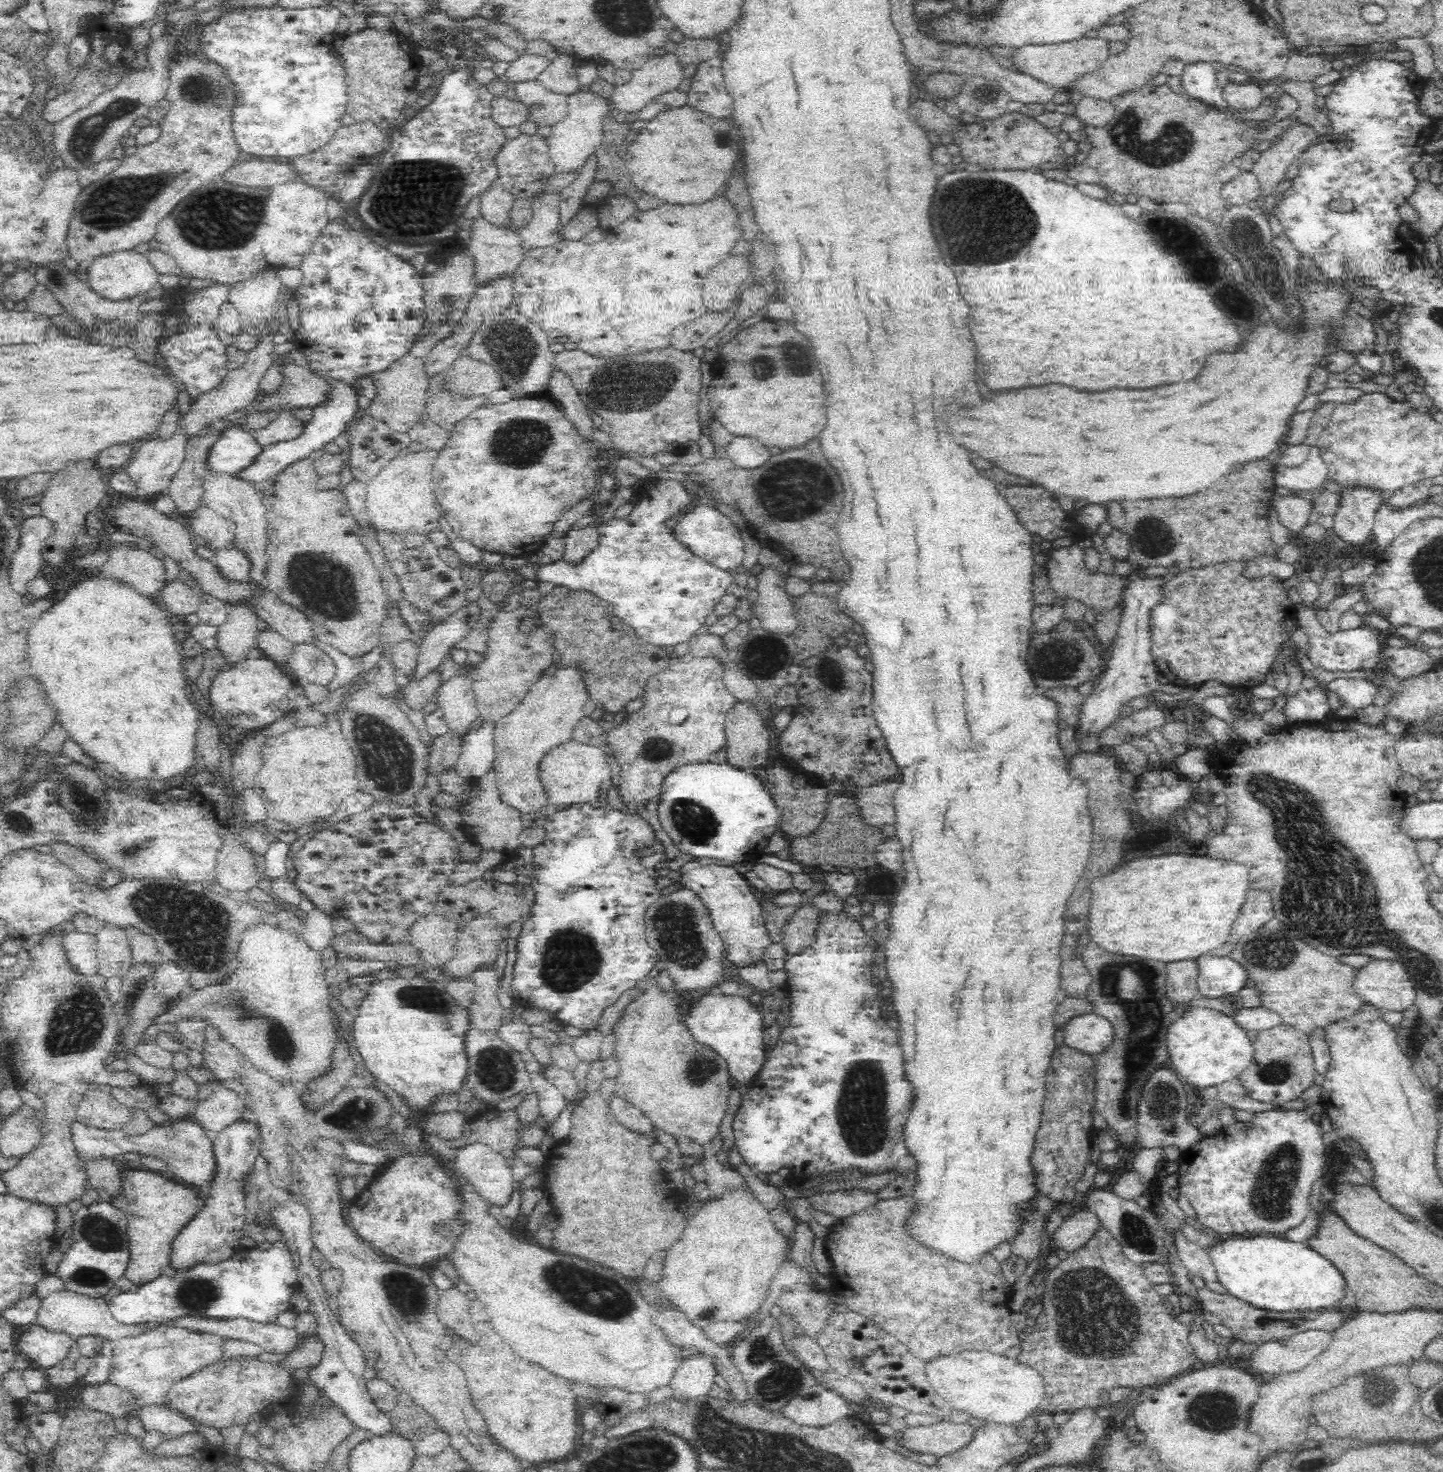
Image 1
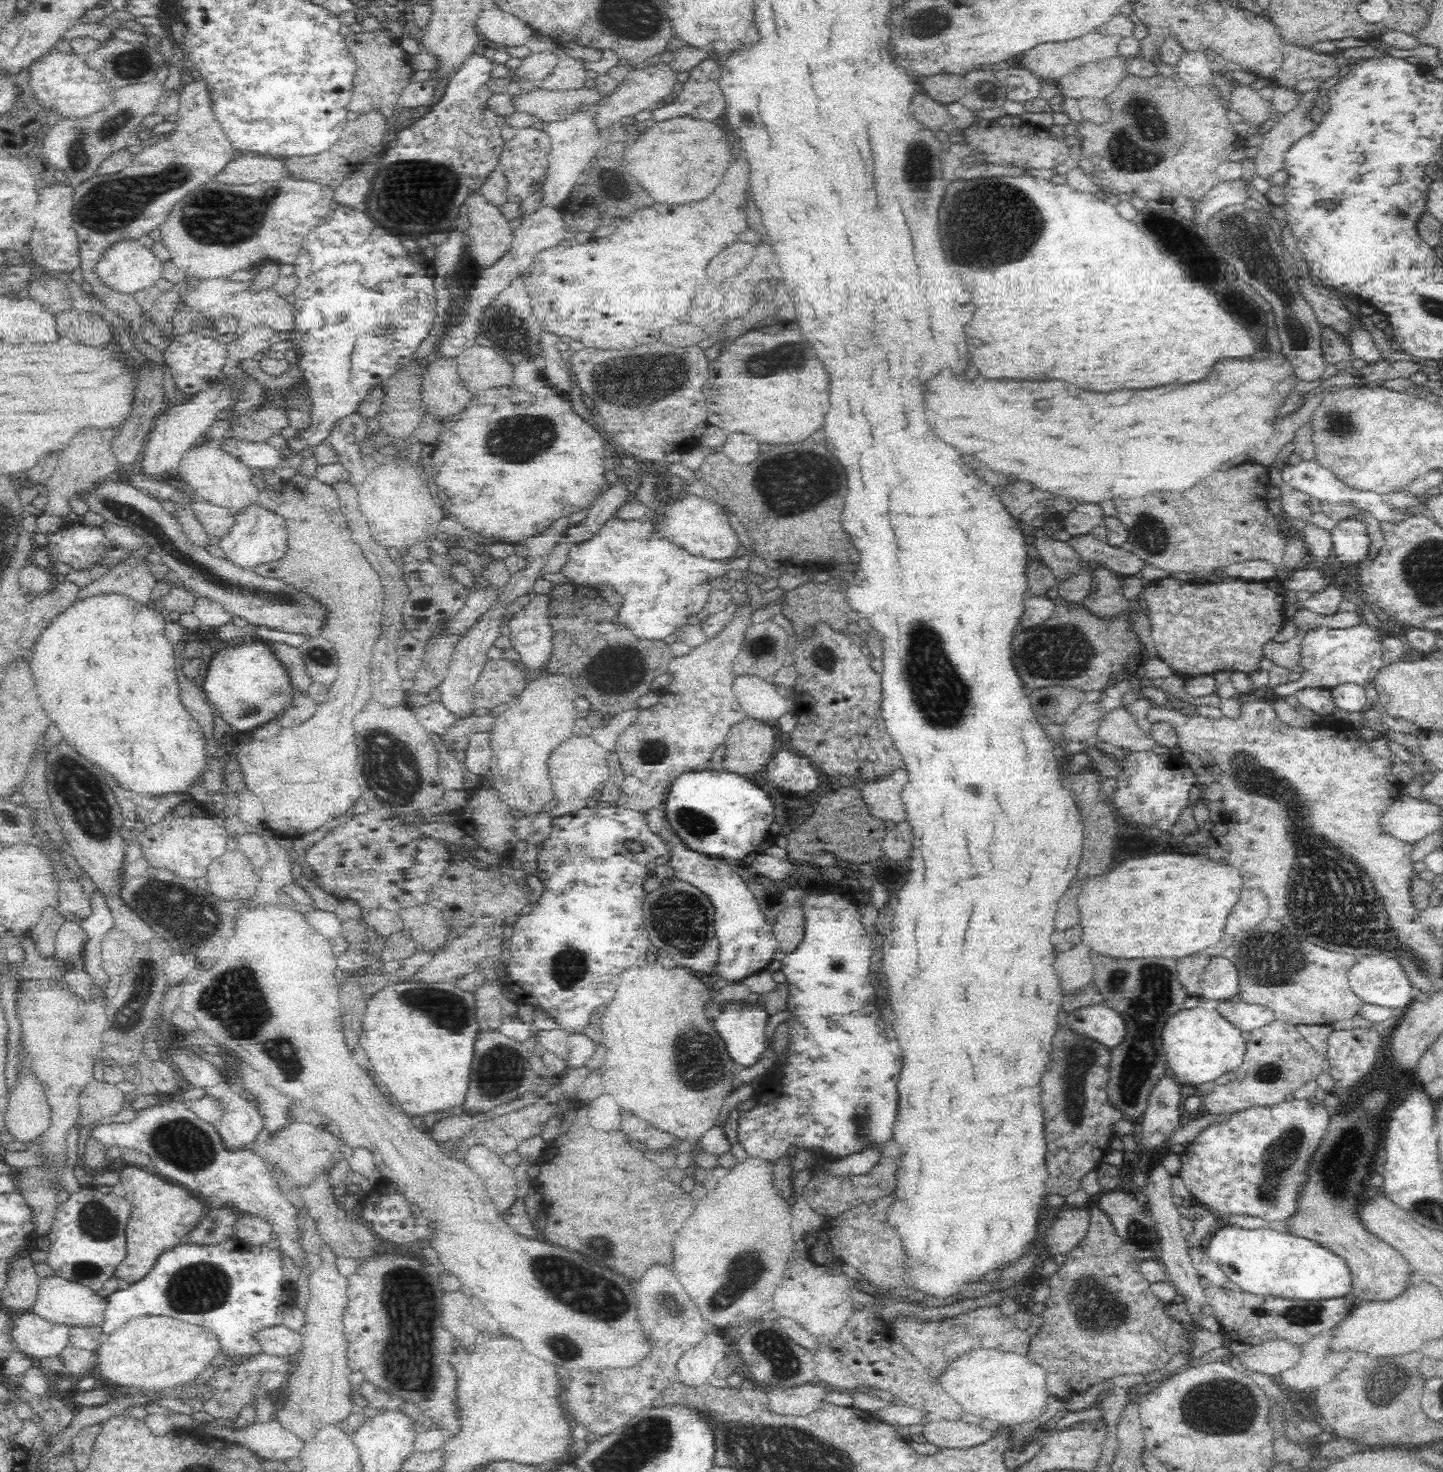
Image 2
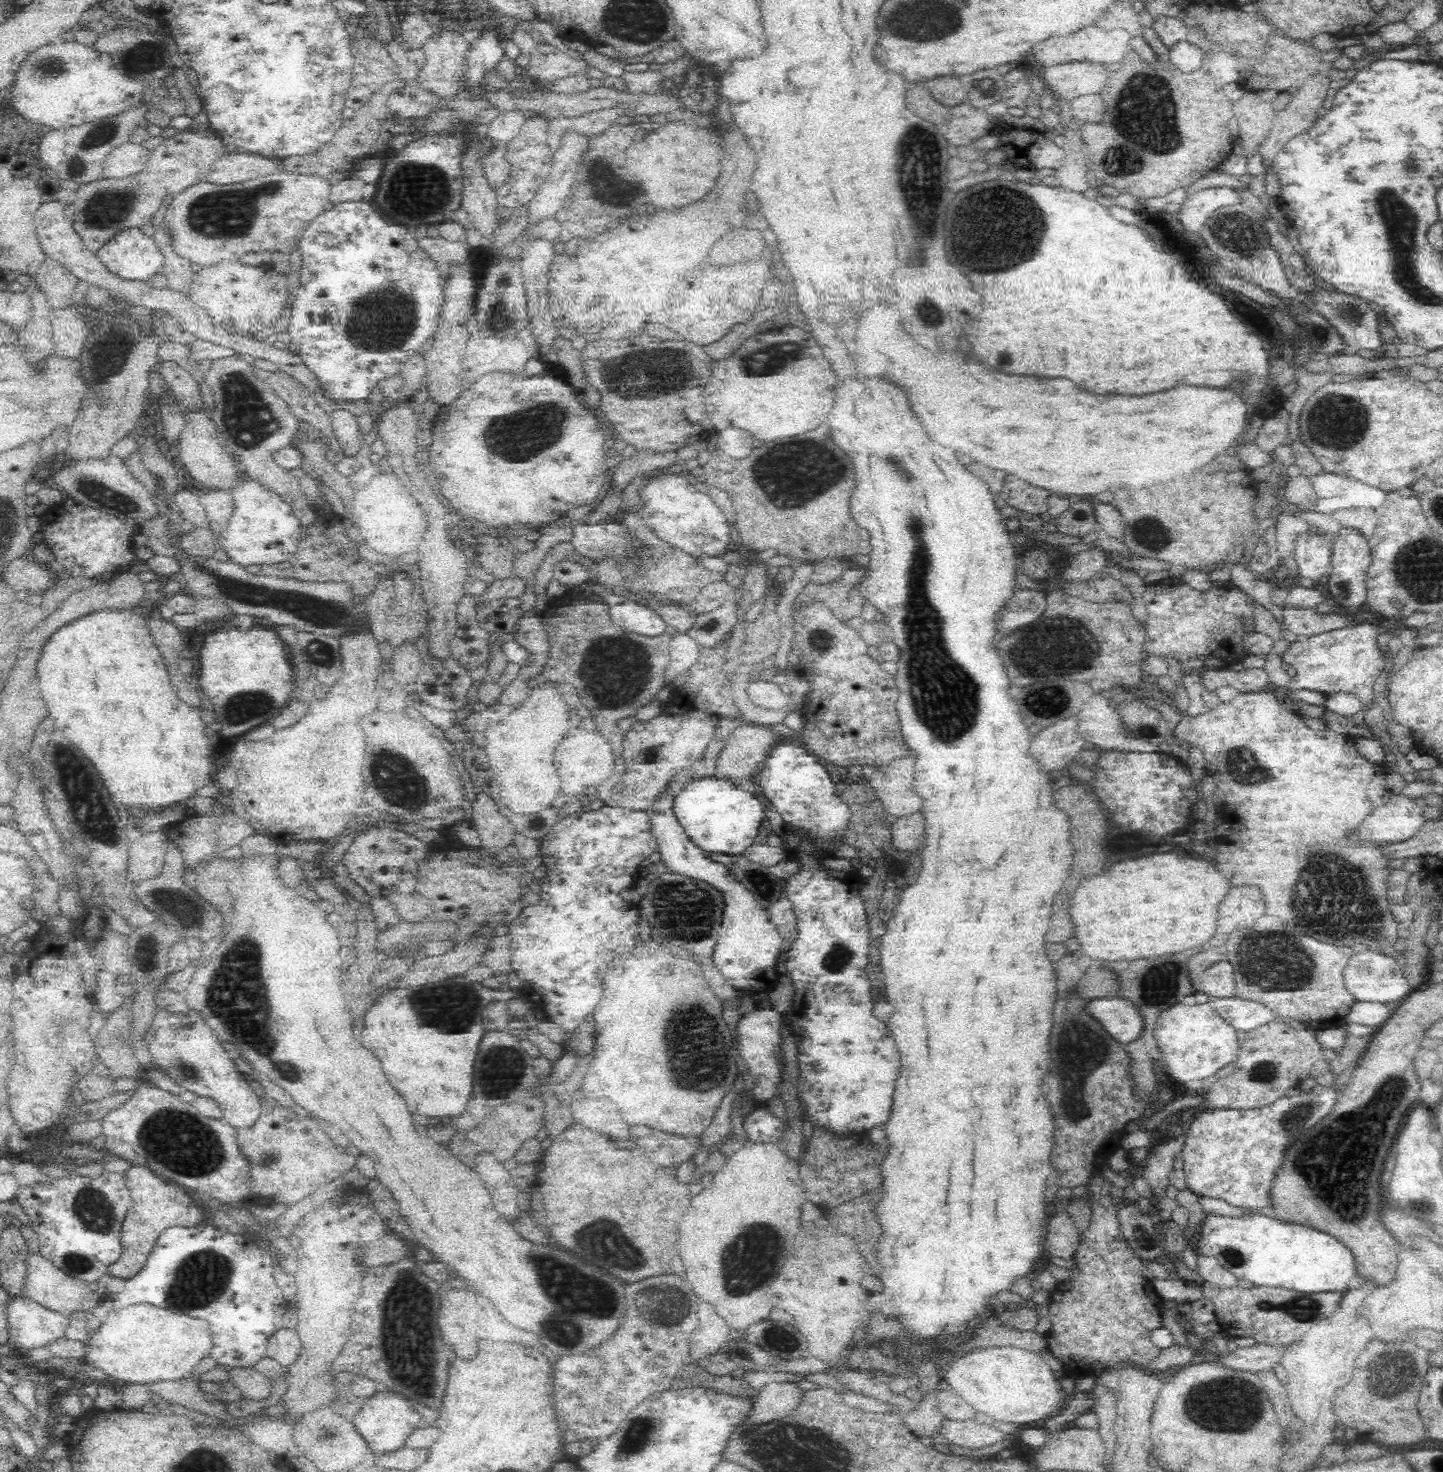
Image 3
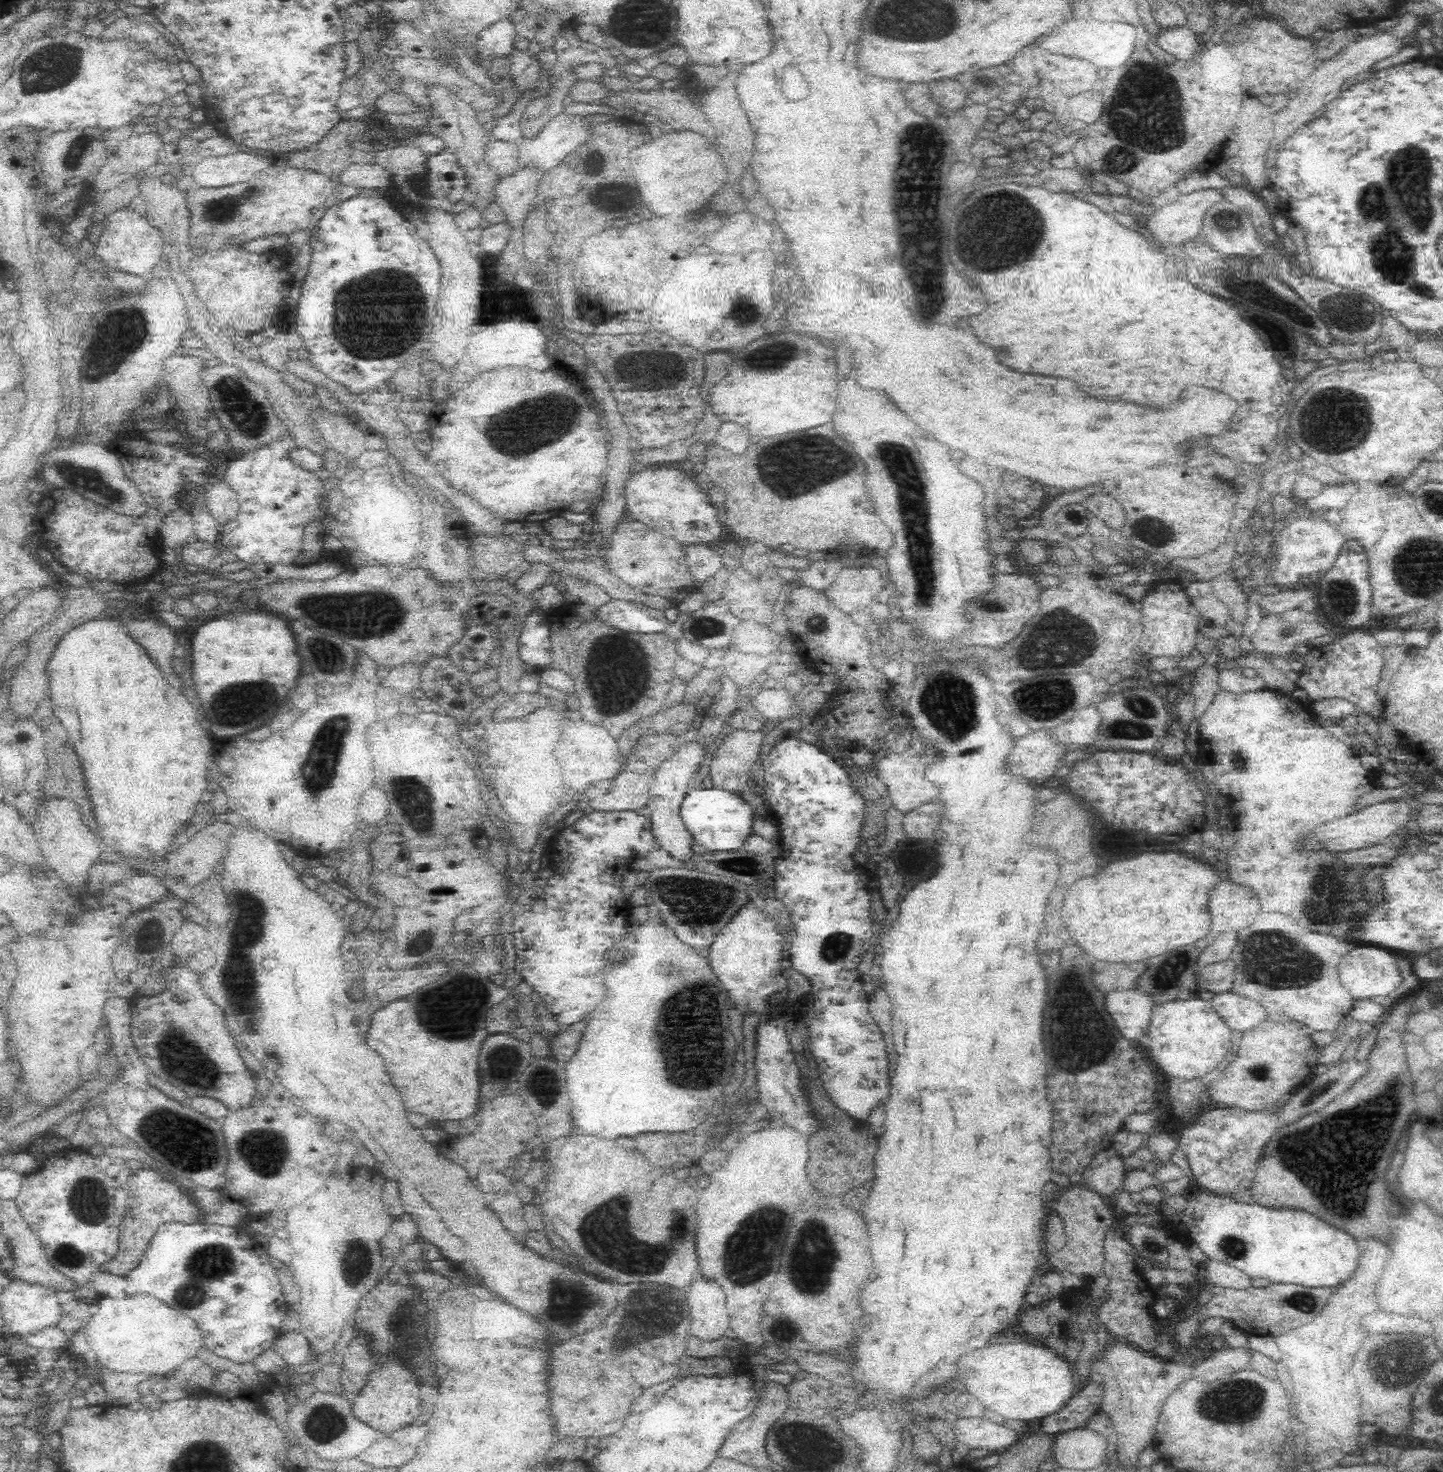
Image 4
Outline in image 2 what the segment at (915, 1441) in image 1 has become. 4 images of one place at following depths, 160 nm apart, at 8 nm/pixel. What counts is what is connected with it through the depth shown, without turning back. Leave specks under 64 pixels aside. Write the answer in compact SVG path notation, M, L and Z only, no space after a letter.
M935 1419L924 1425L922 1436L938 1449L966 1449L994 1438L992 1431L970 1421Z

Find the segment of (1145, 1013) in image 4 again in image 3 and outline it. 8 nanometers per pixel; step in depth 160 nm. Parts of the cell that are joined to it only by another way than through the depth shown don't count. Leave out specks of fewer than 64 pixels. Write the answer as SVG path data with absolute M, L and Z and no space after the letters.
M1122 996L1092 999L1088 1011L1100 1020L1104 1028L1116 1041L1134 1042L1144 1028L1144 1016L1138 1005Z

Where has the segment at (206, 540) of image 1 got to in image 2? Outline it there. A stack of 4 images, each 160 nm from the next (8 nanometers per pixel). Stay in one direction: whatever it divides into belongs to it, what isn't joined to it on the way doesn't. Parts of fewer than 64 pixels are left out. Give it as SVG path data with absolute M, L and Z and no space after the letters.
M195 500L191 504L196 518L204 525L206 532L217 541L222 538L235 523L232 509L216 505L210 501Z

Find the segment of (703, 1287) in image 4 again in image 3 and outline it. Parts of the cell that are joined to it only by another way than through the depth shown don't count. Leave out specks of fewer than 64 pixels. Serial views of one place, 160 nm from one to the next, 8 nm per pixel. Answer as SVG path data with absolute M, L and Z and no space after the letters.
M700 1300L698 1318L700 1318L700 1324L690 1338L691 1350L688 1361L693 1364L696 1364L696 1360L700 1357L707 1357L720 1350L722 1344L732 1336L732 1333L728 1332L726 1322L718 1316L714 1304Z

